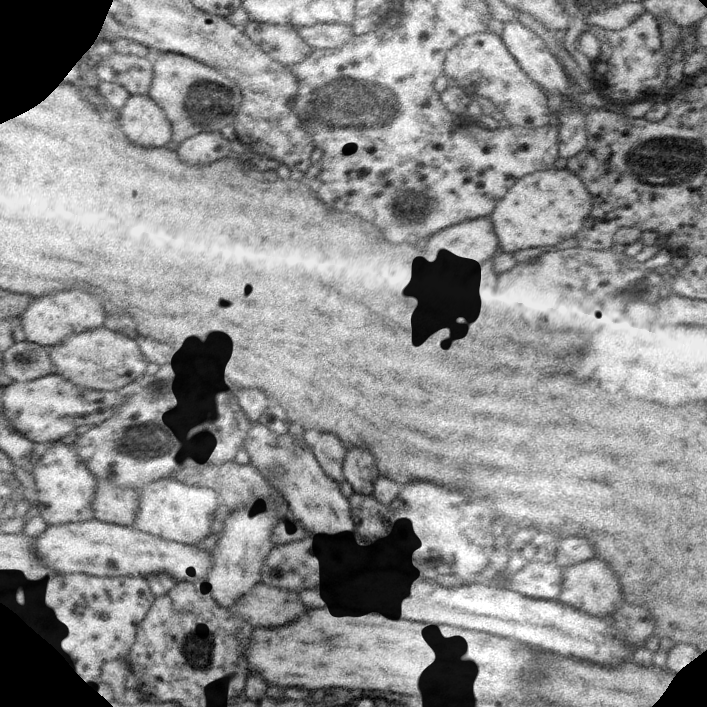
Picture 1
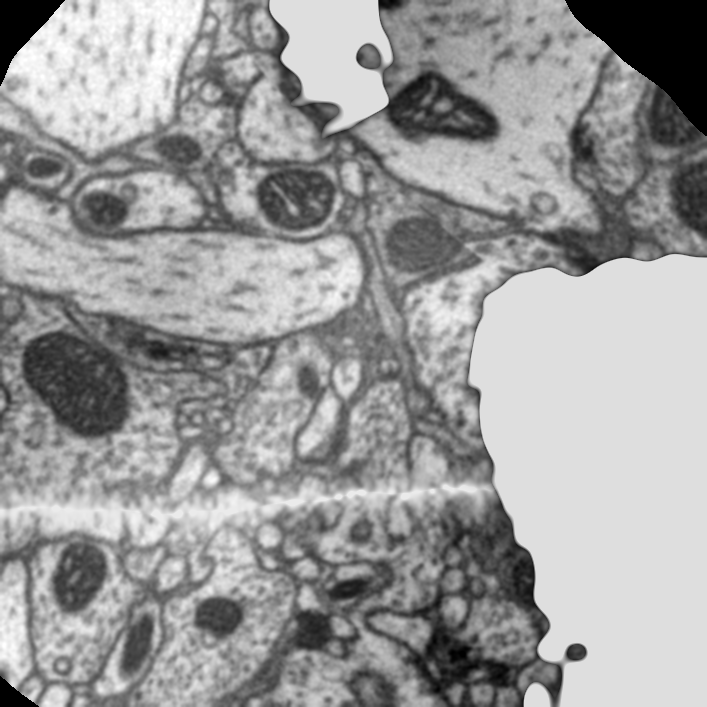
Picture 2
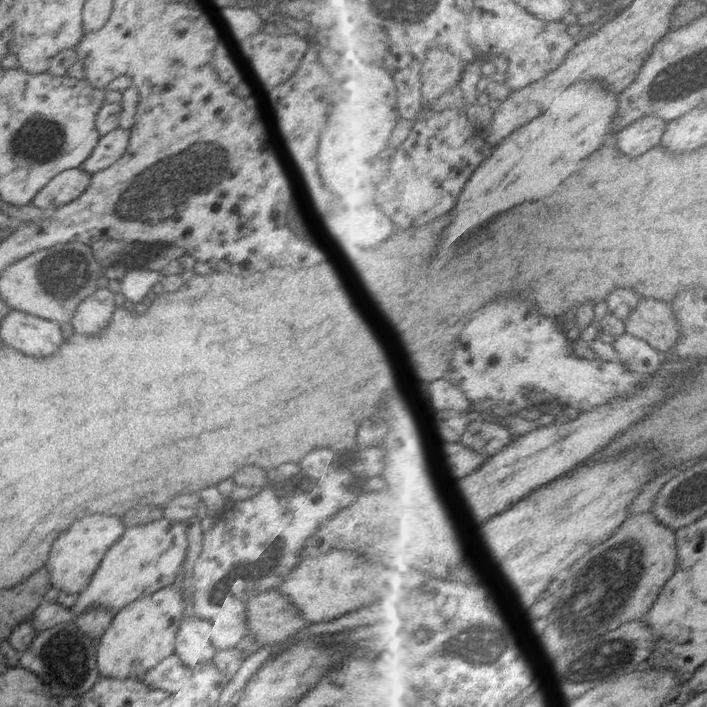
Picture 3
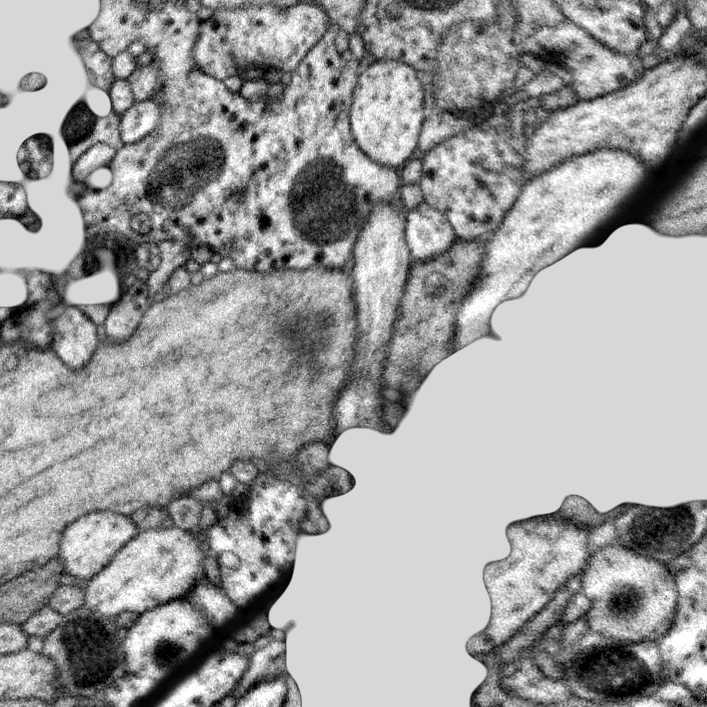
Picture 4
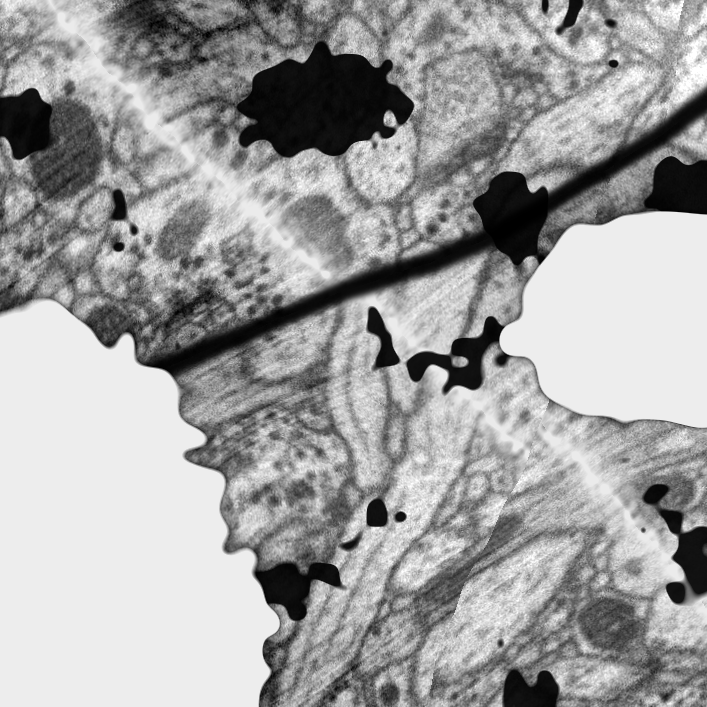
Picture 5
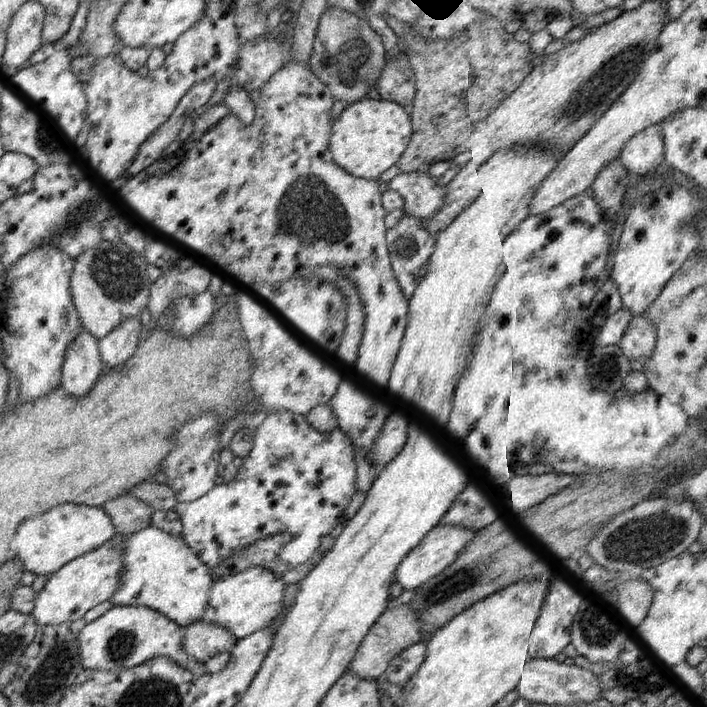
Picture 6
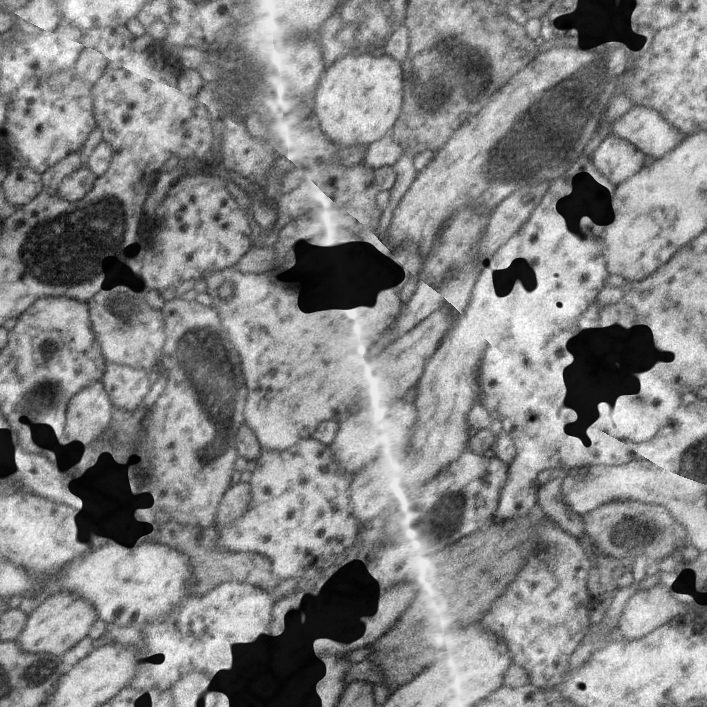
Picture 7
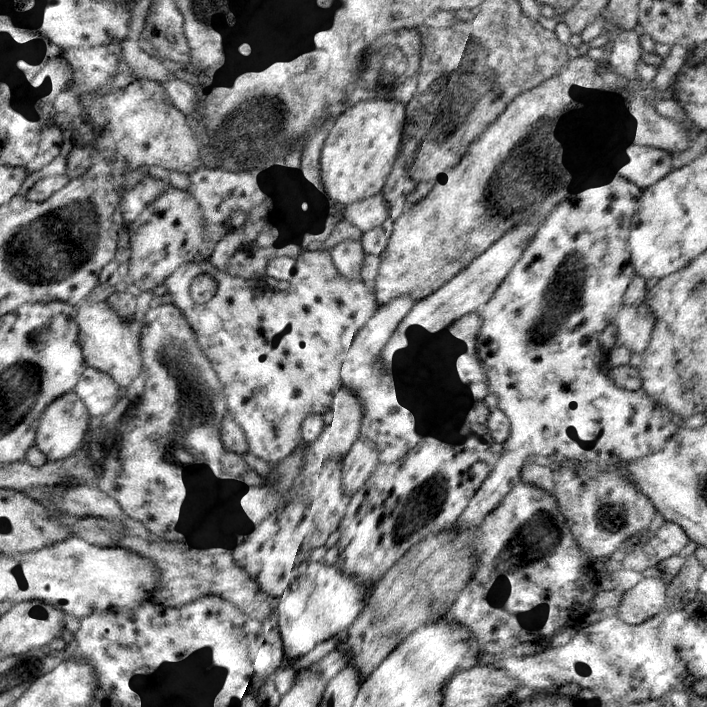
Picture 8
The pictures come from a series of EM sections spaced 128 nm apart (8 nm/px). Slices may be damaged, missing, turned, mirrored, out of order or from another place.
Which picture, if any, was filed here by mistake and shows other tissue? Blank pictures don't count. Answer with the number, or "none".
2

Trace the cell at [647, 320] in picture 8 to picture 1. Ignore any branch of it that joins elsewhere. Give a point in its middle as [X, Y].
[592, 587]

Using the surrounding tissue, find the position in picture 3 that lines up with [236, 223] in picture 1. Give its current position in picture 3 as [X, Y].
[178, 343]

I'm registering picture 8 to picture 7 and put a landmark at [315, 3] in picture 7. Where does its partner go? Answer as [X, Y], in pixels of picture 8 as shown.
[332, 53]

